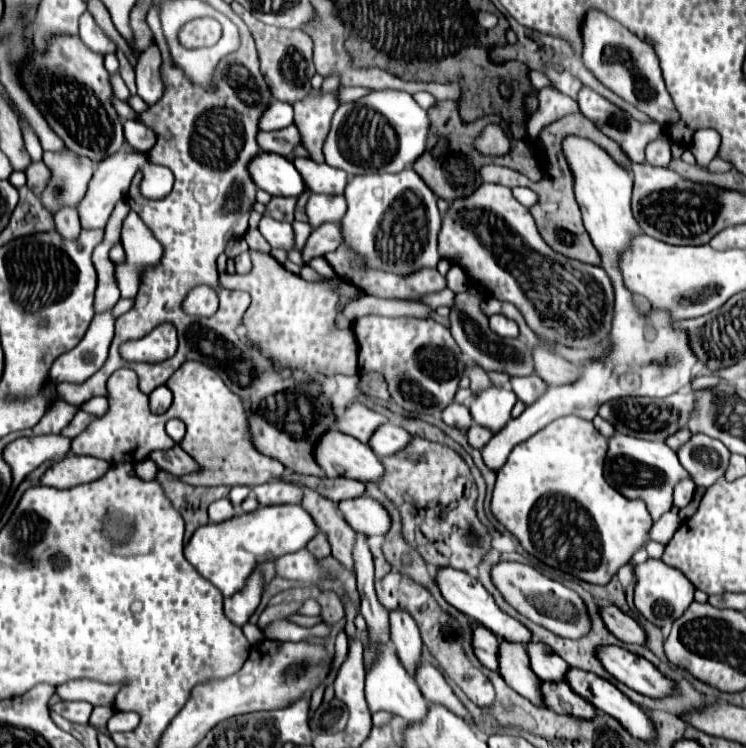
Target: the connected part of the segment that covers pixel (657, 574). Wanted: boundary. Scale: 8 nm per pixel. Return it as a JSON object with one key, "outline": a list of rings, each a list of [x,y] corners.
{"outline":[[[645,560],[643,564],[635,566],[635,574],[637,574],[637,584],[635,584],[635,608],[657,628],[661,628],[661,632],[667,636],[673,622],[677,618],[683,616],[683,612],[689,608],[689,604],[693,602],[693,584],[689,584],[689,580],[685,578],[685,574],[681,574],[677,568],[667,566],[663,560]]]}

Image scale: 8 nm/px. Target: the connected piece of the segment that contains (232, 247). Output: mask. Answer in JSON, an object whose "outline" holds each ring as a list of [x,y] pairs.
{"outline":[[[235,238],[235,240],[231,240],[231,242],[227,244],[225,254],[227,254],[229,258],[233,258],[233,256],[237,256],[237,254],[241,254],[241,252],[247,252],[247,250],[249,250],[247,242],[245,242],[243,238]]]}

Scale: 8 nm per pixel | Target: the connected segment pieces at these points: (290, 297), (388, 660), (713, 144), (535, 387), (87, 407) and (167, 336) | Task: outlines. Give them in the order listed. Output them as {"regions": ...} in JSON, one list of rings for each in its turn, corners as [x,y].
{"regions":[[[[251,252],[253,268],[249,274],[221,274],[221,284],[225,288],[237,288],[251,294],[251,306],[245,312],[245,328],[247,338],[257,344],[261,350],[269,352],[269,358],[273,362],[285,362],[289,370],[301,370],[309,378],[315,376],[331,376],[331,374],[345,374],[353,376],[357,374],[357,340],[351,330],[339,330],[335,326],[337,318],[337,302],[339,296],[333,292],[333,280],[329,282],[307,282],[297,274],[287,272],[271,254],[265,252]]],[[[383,644],[379,648],[379,658],[377,662],[373,664],[371,672],[367,674],[367,680],[365,680],[365,698],[367,698],[367,704],[371,708],[371,712],[377,712],[377,710],[389,710],[397,716],[405,716],[405,720],[409,724],[417,722],[417,720],[423,720],[425,718],[425,712],[429,712],[427,708],[427,700],[423,698],[421,690],[417,688],[413,676],[409,676],[405,672],[405,668],[401,666],[401,662],[397,660],[397,654],[395,650],[389,646],[389,644]]],[[[699,130],[699,132],[695,132],[691,150],[693,150],[699,166],[703,166],[703,168],[709,166],[709,162],[717,154],[717,148],[719,148],[719,136],[717,136],[715,130]]],[[[525,376],[525,378],[511,378],[511,386],[513,392],[517,394],[519,400],[523,400],[527,406],[533,404],[537,400],[537,396],[541,396],[541,392],[545,392],[547,384],[537,376]]],[[[97,396],[97,398],[91,398],[89,402],[85,402],[83,406],[81,406],[81,410],[85,410],[85,412],[89,412],[89,414],[93,414],[93,416],[103,416],[105,412],[107,412],[107,398],[101,398],[101,396]]],[[[161,324],[151,334],[121,344],[119,352],[127,362],[163,362],[177,350],[177,332],[171,324]]]]}

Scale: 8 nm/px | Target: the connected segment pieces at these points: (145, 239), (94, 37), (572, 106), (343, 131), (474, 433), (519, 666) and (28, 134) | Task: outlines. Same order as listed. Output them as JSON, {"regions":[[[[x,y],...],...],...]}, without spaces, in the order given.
{"regions":[[[[133,210],[123,221],[121,242],[125,260],[115,268],[115,280],[121,290],[121,298],[135,298],[141,286],[141,272],[145,272],[145,268],[153,268],[153,264],[161,260],[163,248]]],[[[85,12],[81,16],[81,20],[79,20],[79,36],[93,52],[107,54],[107,52],[115,52],[117,50],[115,42],[109,40],[109,36],[97,26],[97,22],[91,16],[91,12]]],[[[549,84],[539,90],[539,104],[541,104],[539,110],[527,122],[527,134],[531,138],[537,138],[541,128],[551,124],[551,120],[563,118],[565,114],[579,110],[577,102],[573,98],[565,96],[563,92],[559,92],[555,84]]],[[[375,90],[337,108],[331,120],[329,138],[325,138],[323,144],[323,156],[329,166],[345,170],[349,176],[373,172],[397,174],[425,152],[427,132],[427,112],[411,94],[401,90]]],[[[473,424],[473,426],[469,428],[469,432],[467,432],[467,438],[469,438],[471,448],[477,448],[477,450],[481,450],[481,448],[489,442],[491,436],[493,436],[493,432],[489,432],[487,428],[481,428],[481,426],[477,426],[477,424]]],[[[499,638],[499,674],[503,680],[521,696],[531,700],[537,706],[543,706],[539,684],[541,680],[529,666],[529,656],[523,644],[513,644]]],[[[21,122],[21,128],[23,128],[23,138],[25,138],[25,148],[27,148],[31,160],[33,160],[33,162],[39,162],[41,156],[43,156],[43,150],[41,150],[41,144],[39,144],[37,136],[31,132],[29,126],[25,128],[25,122]]]]}

